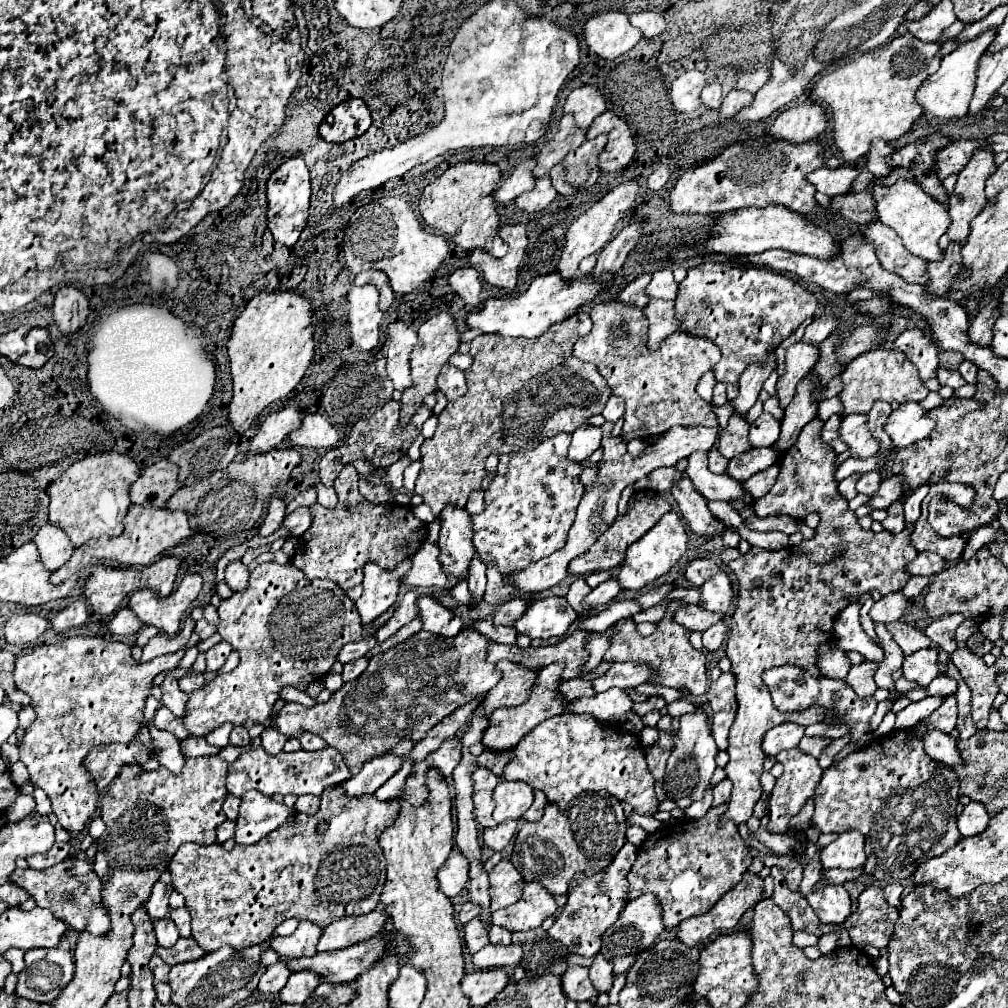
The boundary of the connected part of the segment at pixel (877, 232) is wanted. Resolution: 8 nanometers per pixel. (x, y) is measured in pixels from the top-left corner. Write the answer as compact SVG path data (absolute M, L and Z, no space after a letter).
M879 220L867 224L863 236L875 244L877 256L889 272L895 272L909 284L927 284L927 260L913 256L901 244L901 238Z

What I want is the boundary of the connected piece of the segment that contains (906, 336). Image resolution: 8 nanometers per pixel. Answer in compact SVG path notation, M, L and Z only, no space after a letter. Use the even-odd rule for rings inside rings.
M923 328L905 330L895 342L893 348L905 350L907 358L919 368L923 380L935 378L939 370L939 346Z

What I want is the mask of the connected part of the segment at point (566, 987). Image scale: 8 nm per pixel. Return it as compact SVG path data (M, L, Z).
M569 966L567 968L567 972L561 976L561 986L563 986L563 992L567 998L581 1002L581 1000L589 1000L591 996L597 996L597 990L589 982L587 974L589 972L585 966Z

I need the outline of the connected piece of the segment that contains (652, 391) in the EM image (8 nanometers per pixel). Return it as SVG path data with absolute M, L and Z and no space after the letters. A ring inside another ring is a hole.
M617 300L593 306L591 320L593 330L575 342L573 356L583 362L593 362L599 374L609 382L613 396L621 396L625 400L627 410L621 434L625 442L663 434L677 424L719 428L719 420L713 414L713 404L705 402L695 392L701 374L711 370L721 358L719 348L711 340L685 338L685 334L677 332L667 336L657 350L643 352L649 330L645 314L641 308L625 306Z

